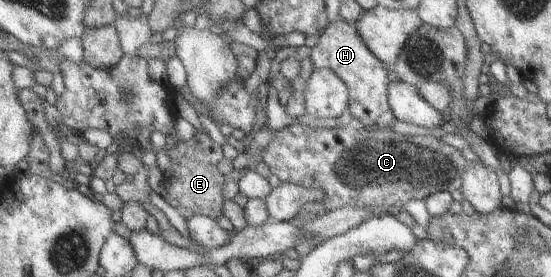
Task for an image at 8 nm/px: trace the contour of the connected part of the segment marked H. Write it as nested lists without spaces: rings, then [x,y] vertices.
[[[343,19],[331,21],[324,28],[317,44],[310,49],[308,57],[313,64],[311,68],[331,71],[347,87],[346,109],[349,110],[352,118],[361,122],[365,126],[363,129],[387,129],[387,126],[395,119],[386,99],[389,84],[388,67],[373,56],[358,32]]]

